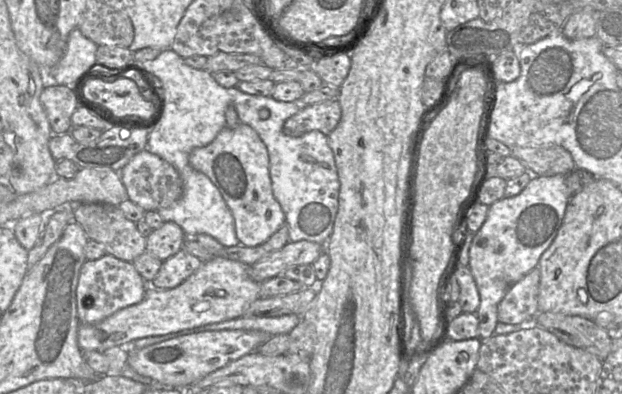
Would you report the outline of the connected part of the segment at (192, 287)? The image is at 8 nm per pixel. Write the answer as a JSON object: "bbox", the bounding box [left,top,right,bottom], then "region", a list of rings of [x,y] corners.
{"bbox":[78,256,260,352],"region":[[[215,256],[203,263],[188,279],[172,289],[148,287],[144,299],[123,308],[95,324],[81,324],[78,344],[83,352],[100,351],[134,342],[240,318],[260,298],[260,284],[248,274],[250,265]]]}

